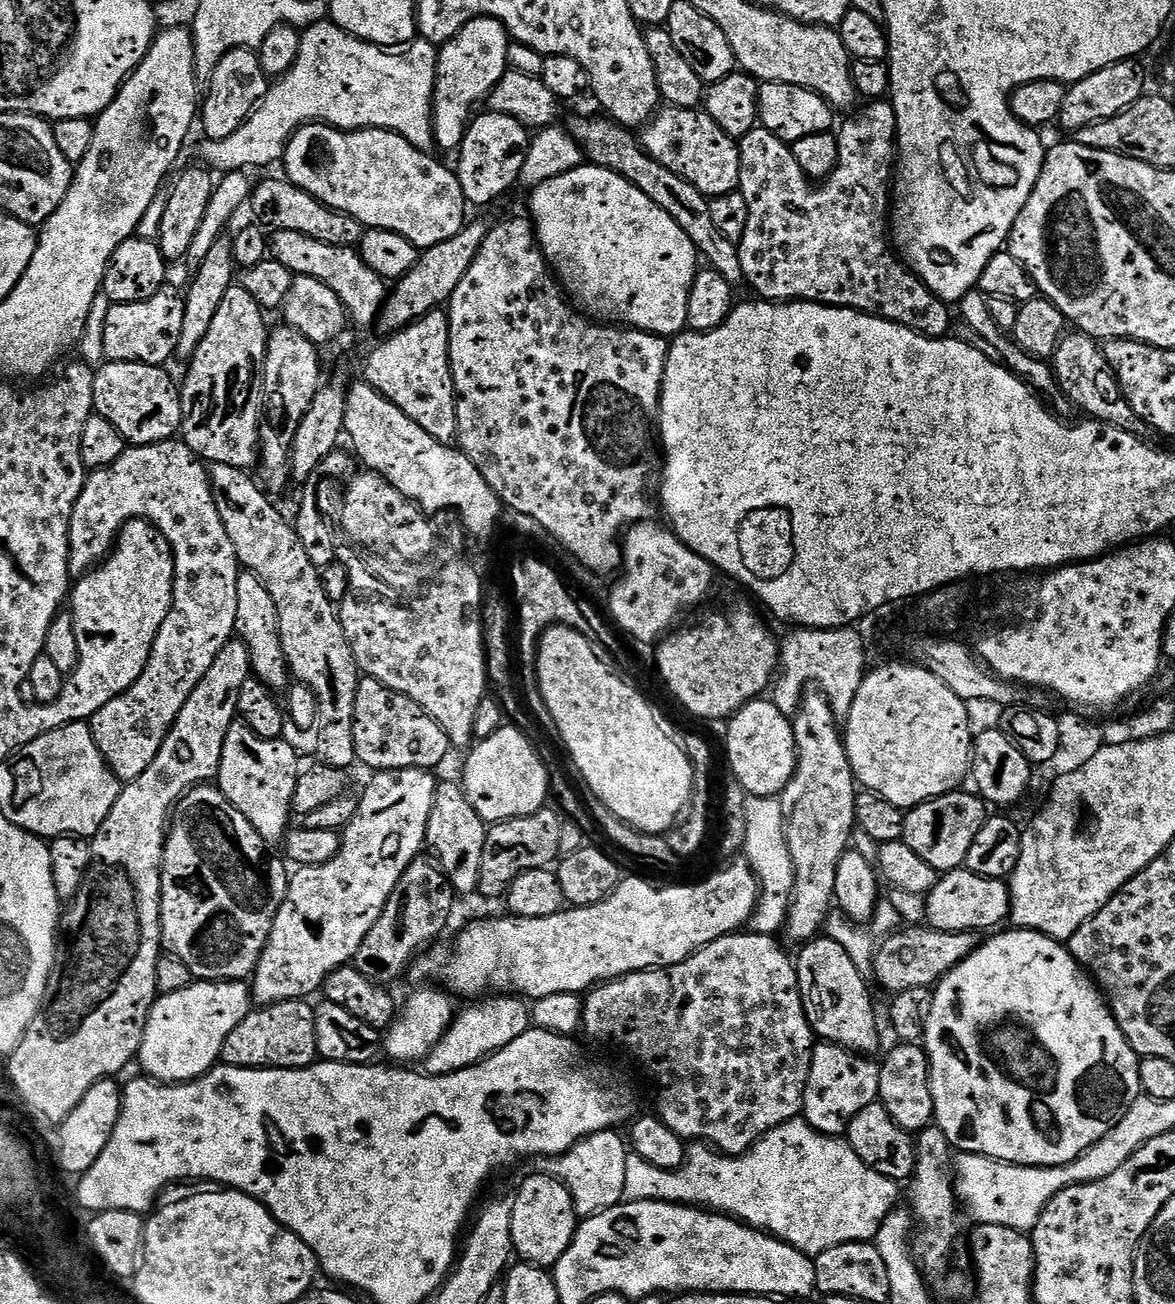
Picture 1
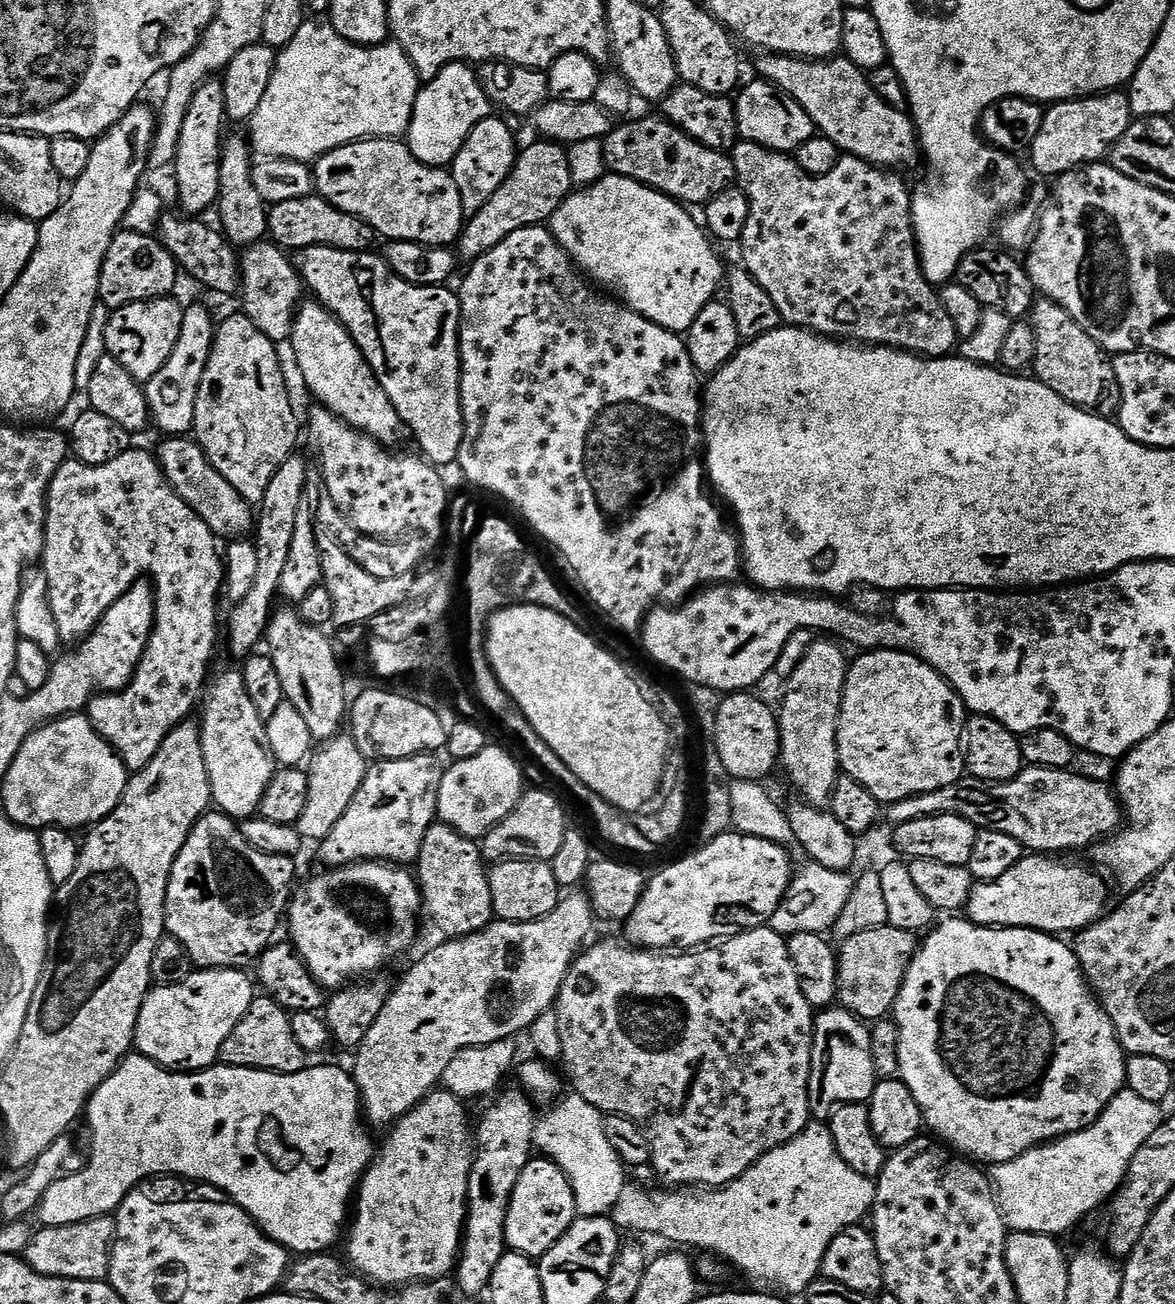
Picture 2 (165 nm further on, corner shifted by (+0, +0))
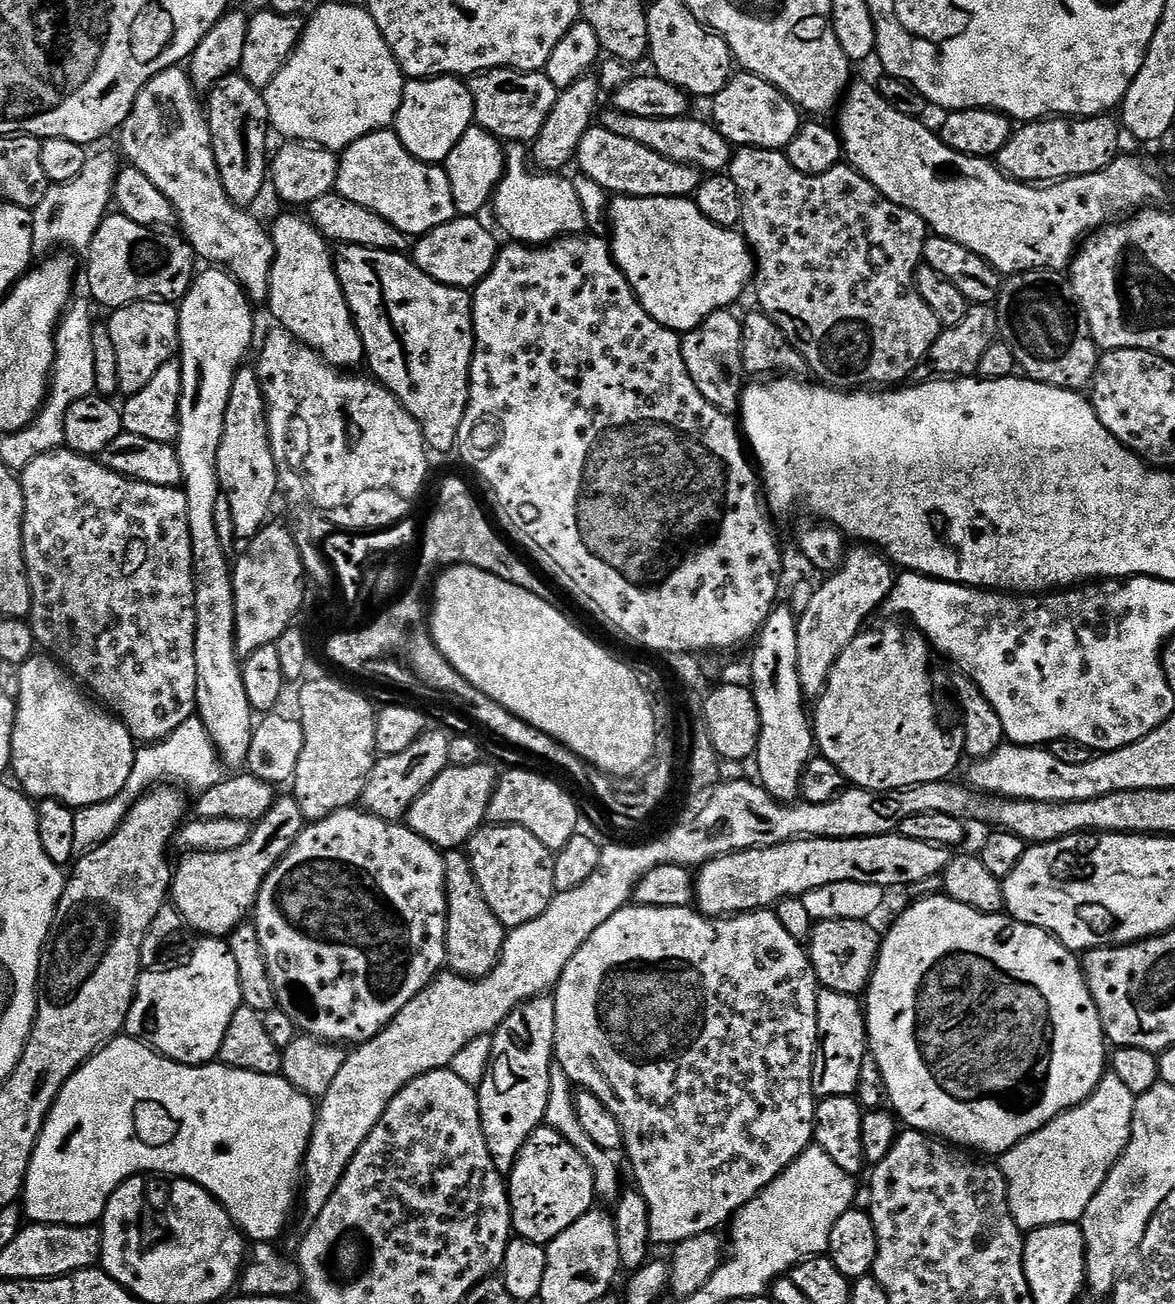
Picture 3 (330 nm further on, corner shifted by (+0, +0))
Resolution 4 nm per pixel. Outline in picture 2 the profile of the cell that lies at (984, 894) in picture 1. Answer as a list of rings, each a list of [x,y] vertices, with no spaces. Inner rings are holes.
[[[1025,854],[1018,862],[997,880],[973,883],[972,893],[966,905],[967,919],[984,928],[1032,928],[1035,932],[1049,934],[1075,934],[1081,928],[1088,928],[1095,920],[1105,915],[1104,903],[1108,900],[1108,888],[1100,876],[1095,876],[1080,864],[1067,864],[1067,859],[1053,858],[1048,854]]]

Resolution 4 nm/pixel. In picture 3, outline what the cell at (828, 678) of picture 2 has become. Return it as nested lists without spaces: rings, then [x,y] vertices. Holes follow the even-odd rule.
[[[856,546],[853,552],[851,549],[845,555],[840,568],[825,579],[828,581],[815,589],[810,606],[796,621],[798,682],[805,697],[815,698],[822,694],[834,662],[838,662],[842,650],[850,646],[865,627],[864,619],[887,600],[893,579],[894,568],[887,556],[878,554],[872,546]]]

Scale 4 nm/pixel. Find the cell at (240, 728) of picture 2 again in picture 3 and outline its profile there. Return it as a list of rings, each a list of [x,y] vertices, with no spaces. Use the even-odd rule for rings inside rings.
[[[215,266],[205,267],[193,279],[188,293],[178,304],[180,314],[178,363],[182,372],[182,394],[178,402],[178,432],[174,447],[178,454],[178,466],[182,468],[182,491],[186,496],[186,518],[190,526],[190,550],[194,574],[196,712],[210,734],[216,753],[229,769],[232,767],[232,770],[243,769],[248,763],[254,713],[246,698],[246,688],[242,686],[242,660],[236,654],[232,564],[230,559],[228,560],[229,553],[218,538],[218,530],[214,527],[214,506],[222,498],[218,482],[218,446],[222,442],[230,390],[234,386],[236,373],[245,363],[244,355],[252,344],[252,308],[254,308],[253,301],[248,299],[248,295],[242,290],[240,283],[232,277],[232,273]]]

